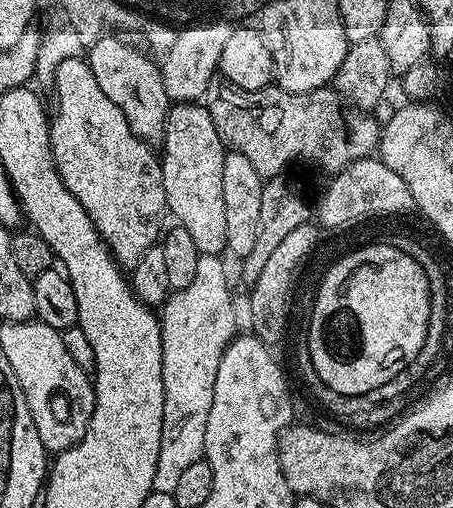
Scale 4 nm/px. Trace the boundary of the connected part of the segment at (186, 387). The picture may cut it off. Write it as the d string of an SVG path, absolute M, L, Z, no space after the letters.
M200 255L190 286L175 289L164 309L158 312L162 330L164 413L158 466L154 466L154 492L171 492L176 479L191 464L205 459L209 447L206 422L210 418L210 402L214 402L218 362L222 362L226 346L238 332L232 305L234 289L228 285L228 268L222 261L220 256Z

